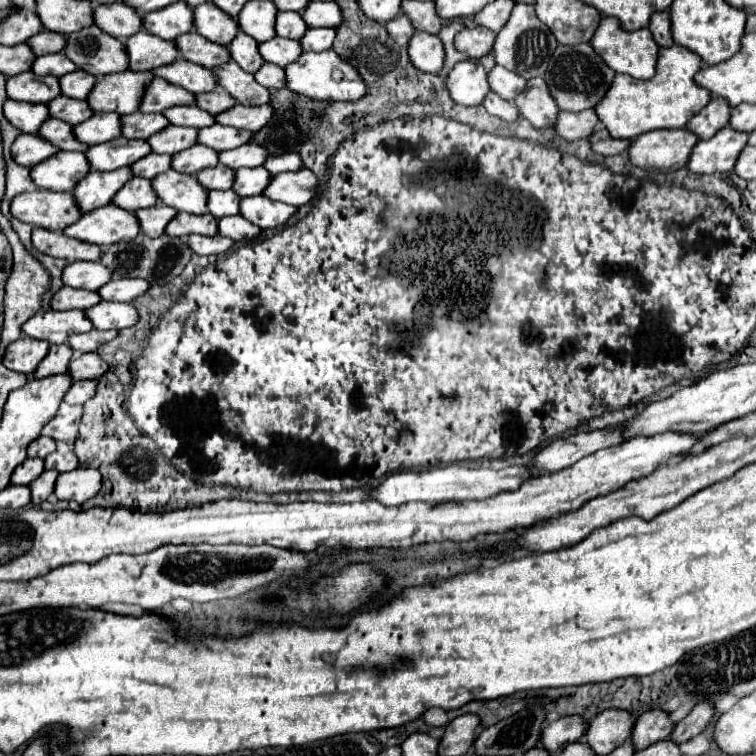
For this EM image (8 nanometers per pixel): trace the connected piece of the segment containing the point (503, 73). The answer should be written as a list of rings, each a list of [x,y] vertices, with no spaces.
[[[495,65],[495,67],[487,73],[487,83],[489,83],[491,91],[495,91],[501,99],[511,101],[511,99],[515,99],[517,93],[523,91],[523,87],[525,87],[527,81],[525,81],[523,77],[507,71],[505,67]]]

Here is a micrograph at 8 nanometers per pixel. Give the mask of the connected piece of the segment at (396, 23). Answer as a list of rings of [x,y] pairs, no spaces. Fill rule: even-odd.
[[[397,15],[395,19],[391,19],[389,23],[385,23],[387,27],[387,33],[389,37],[397,43],[397,45],[407,45],[411,35],[413,35],[413,27],[411,27],[411,21],[405,17],[405,15]]]

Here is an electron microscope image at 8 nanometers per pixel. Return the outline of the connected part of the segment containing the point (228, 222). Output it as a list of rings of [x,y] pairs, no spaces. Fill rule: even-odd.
[[[231,215],[231,217],[219,219],[219,235],[229,237],[235,243],[249,243],[259,235],[259,231],[261,231],[259,227],[255,227],[241,215],[235,215],[235,217]]]

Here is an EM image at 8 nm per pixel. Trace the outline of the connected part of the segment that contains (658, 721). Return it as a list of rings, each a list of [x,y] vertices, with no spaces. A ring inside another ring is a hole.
[[[653,709],[653,711],[645,711],[641,713],[635,723],[633,723],[633,731],[631,731],[631,743],[633,747],[645,749],[657,741],[665,741],[669,739],[671,731],[673,731],[673,723],[669,721],[669,715],[661,709]]]

